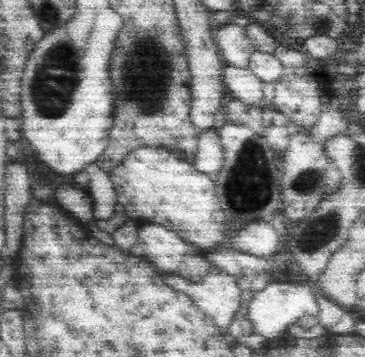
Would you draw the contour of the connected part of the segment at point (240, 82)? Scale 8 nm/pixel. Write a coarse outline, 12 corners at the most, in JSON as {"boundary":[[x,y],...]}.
{"boundary":[[225,62],[229,97],[247,107],[264,104],[264,82],[247,66]]}

